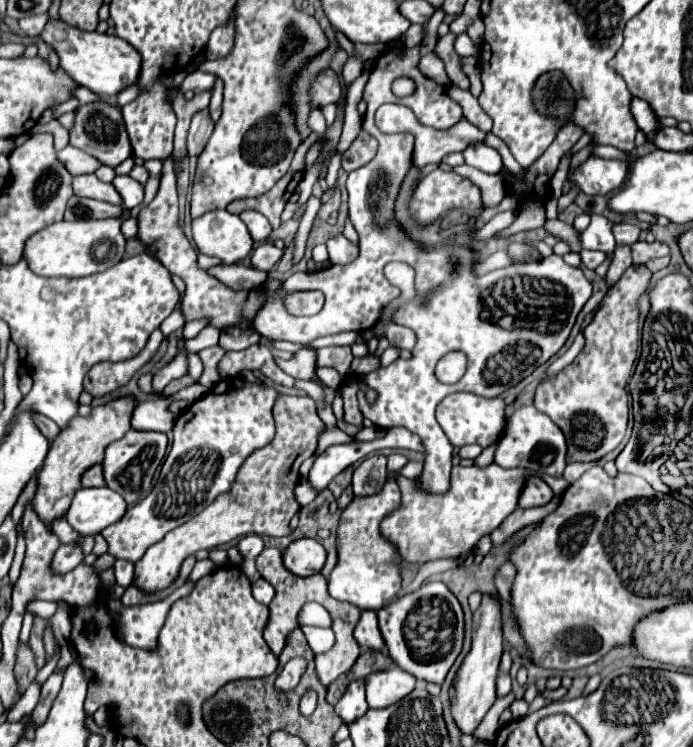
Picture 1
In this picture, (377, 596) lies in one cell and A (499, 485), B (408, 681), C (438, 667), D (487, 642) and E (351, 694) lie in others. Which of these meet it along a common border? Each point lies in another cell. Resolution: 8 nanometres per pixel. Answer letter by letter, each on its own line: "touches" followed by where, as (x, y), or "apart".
A: touches (389, 514)
B: apart
C: touches (386, 604)
D: apart
E: apart

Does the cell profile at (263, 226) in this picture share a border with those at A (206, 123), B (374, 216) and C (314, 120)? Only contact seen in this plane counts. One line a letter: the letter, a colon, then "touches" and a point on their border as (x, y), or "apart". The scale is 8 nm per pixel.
A: apart
B: apart
C: apart

